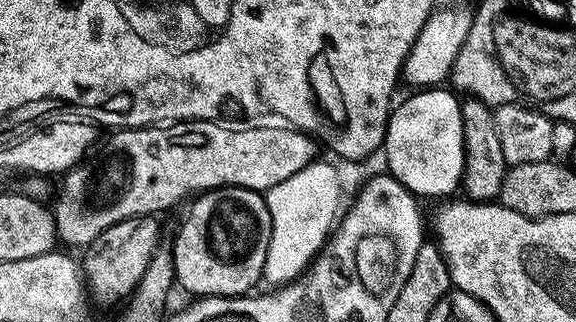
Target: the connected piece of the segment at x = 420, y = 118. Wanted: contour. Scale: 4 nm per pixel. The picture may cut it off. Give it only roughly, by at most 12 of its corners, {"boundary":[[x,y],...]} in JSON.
{"boundary":[[429,88],[393,110],[389,174],[425,199],[459,192],[463,102]]}

